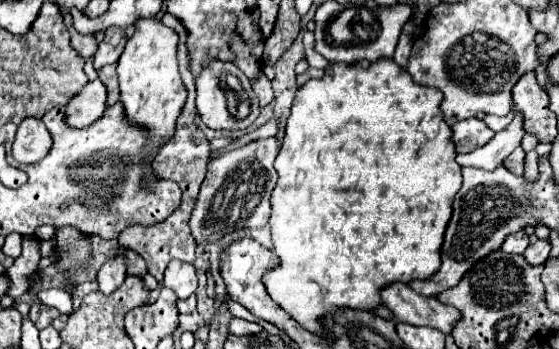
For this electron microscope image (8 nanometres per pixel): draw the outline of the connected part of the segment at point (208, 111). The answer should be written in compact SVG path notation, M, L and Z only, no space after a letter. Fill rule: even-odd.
M210 60L210 64L206 64L206 68L202 68L202 72L198 74L198 80L196 80L196 108L206 126L210 126L214 130L220 130L220 128L236 130L236 128L246 128L256 120L258 98L254 96L250 82L246 80L246 76L242 76L242 72L238 70L236 64L222 62L222 60ZM224 74L236 74L240 78L244 92L250 96L252 114L248 114L244 120L238 120L226 108L226 94L220 88L220 78Z

